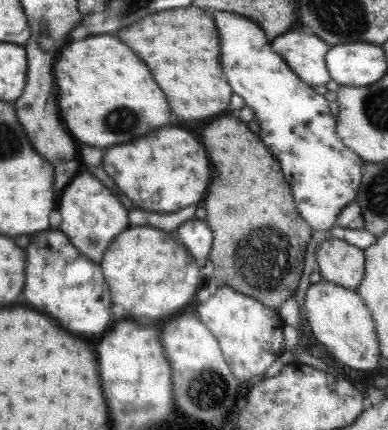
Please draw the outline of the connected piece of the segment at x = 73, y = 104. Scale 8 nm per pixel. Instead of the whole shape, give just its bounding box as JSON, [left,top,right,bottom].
[53,34,171,148]

